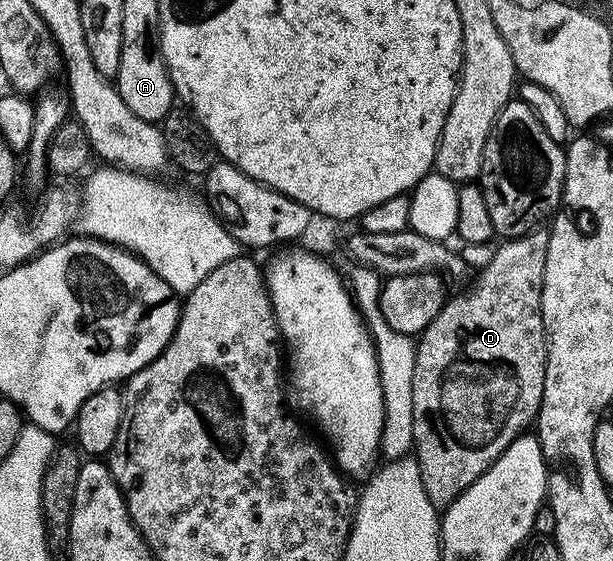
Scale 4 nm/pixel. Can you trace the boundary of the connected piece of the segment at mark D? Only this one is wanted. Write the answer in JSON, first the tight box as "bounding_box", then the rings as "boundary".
{"bounding_box":[412,226,548,510],"boundary":[[[537,226],[524,236],[508,238],[504,244],[488,260],[488,265],[481,270],[473,282],[472,288],[465,290],[461,296],[445,299],[442,310],[426,326],[426,330],[421,332],[416,345],[416,361],[414,362],[414,378],[412,379],[412,417],[414,426],[412,427],[412,446],[418,466],[420,467],[420,477],[422,486],[426,486],[426,494],[430,502],[438,510],[449,508],[477,478],[485,472],[488,467],[497,460],[498,457],[522,435],[525,435],[533,427],[538,410],[542,406],[542,386],[546,378],[546,362],[548,361],[548,341],[544,338],[544,323],[542,322],[542,286],[544,285],[544,275],[546,274],[546,246],[548,245],[548,232],[543,227]]]}

